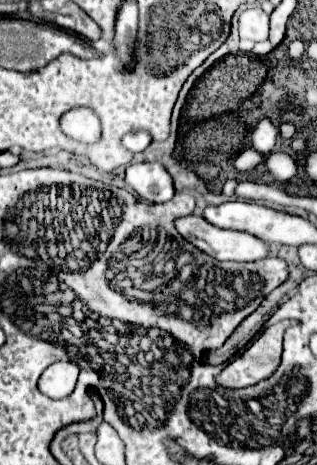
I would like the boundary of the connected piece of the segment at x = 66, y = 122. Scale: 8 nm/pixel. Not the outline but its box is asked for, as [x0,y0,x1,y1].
[60,108,100,144]

